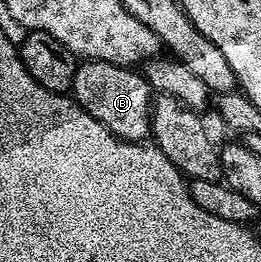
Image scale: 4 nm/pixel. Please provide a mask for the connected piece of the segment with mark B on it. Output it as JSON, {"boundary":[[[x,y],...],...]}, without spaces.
{"boundary":[[[81,60],[76,67],[71,96],[102,127],[119,137],[122,141],[144,141],[152,127],[152,102],[154,90],[148,86],[143,72],[126,65],[115,65],[105,61]]]}

